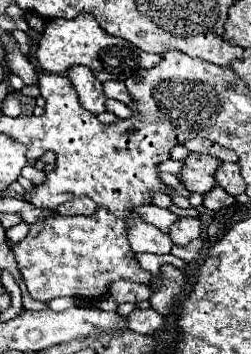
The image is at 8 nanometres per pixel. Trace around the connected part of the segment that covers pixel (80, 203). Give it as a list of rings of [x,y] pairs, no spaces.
[[[80,197],[80,199],[74,199],[74,201],[62,203],[56,211],[60,215],[84,215],[84,217],[92,217],[94,209],[96,209],[96,205],[92,201],[88,201],[88,197]]]

